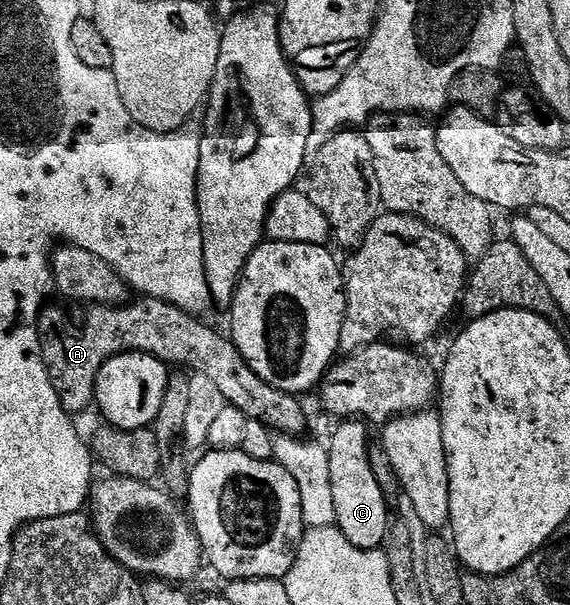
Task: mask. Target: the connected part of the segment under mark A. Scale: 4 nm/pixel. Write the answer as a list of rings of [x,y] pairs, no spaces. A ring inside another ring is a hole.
[[[144,297],[143,299],[136,300],[140,301],[134,302],[133,305],[124,303],[119,307],[114,305],[93,305],[91,307],[85,308],[87,310],[85,311],[84,318],[82,318],[81,321],[75,321],[75,319],[72,318],[71,315],[68,314],[64,309],[51,309],[51,307],[48,307],[45,308],[43,312],[41,312],[38,324],[40,326],[40,339],[42,342],[42,348],[44,350],[44,365],[48,368],[48,374],[52,380],[54,391],[58,391],[58,399],[62,403],[62,407],[65,409],[65,411],[67,411],[67,413],[70,415],[77,415],[76,413],[82,412],[83,409],[88,409],[90,407],[93,408],[94,402],[96,400],[96,380],[98,379],[98,371],[102,371],[102,367],[105,365],[105,363],[107,363],[107,361],[109,361],[111,357],[117,357],[119,353],[151,353],[152,356],[157,357],[160,361],[164,362],[164,364],[169,367],[184,367],[180,365],[189,365],[189,370],[191,370],[193,374],[201,373],[202,375],[206,375],[207,378],[211,378],[212,382],[215,382],[219,390],[222,391],[222,395],[225,396],[227,404],[242,410],[242,412],[244,412],[245,418],[254,421],[261,421],[261,423],[263,425],[267,425],[269,429],[273,431],[279,431],[284,435],[303,434],[304,409],[302,406],[300,406],[301,398],[291,393],[287,393],[286,391],[278,391],[274,387],[265,385],[264,381],[258,375],[254,375],[254,371],[249,367],[248,364],[245,363],[244,356],[237,351],[235,343],[232,342],[232,340],[230,340],[227,336],[225,336],[225,334],[223,337],[223,335],[220,334],[218,330],[211,329],[211,327],[208,325],[203,325],[203,323],[200,322],[203,320],[201,320],[199,316],[187,313],[185,309],[174,307],[170,303],[160,301],[156,297]]]

